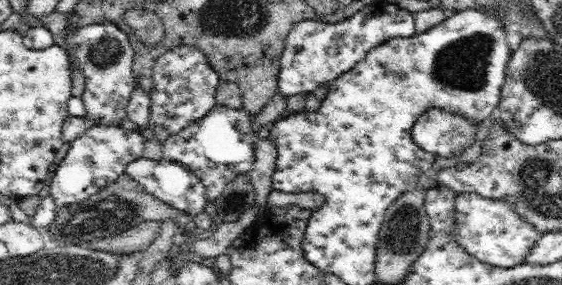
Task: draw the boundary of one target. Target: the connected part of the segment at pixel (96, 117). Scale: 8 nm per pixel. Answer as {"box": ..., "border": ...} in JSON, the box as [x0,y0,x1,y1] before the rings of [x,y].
{"box":[67,20,135,125],"border":[[[108,20],[90,25],[84,24],[82,28],[67,29],[68,47],[74,51],[79,68],[85,76],[82,98],[88,122],[91,125],[118,125],[118,122],[127,116],[127,105],[135,85],[134,48],[130,46],[127,34],[118,27],[118,24]]]}

